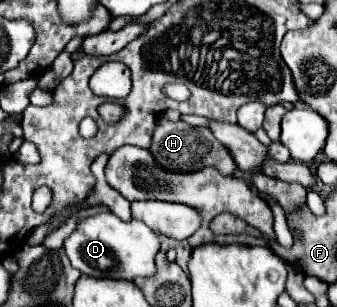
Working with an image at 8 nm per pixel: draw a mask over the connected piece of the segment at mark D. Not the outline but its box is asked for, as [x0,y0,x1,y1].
[65,212,161,280]

